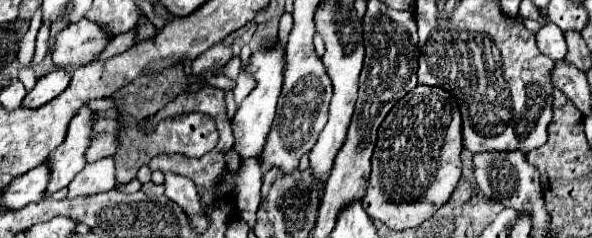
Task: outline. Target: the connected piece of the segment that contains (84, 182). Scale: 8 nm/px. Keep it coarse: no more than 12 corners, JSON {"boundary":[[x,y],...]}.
{"boundary":[[112,156],[86,164],[68,184],[68,198],[116,186]]}

